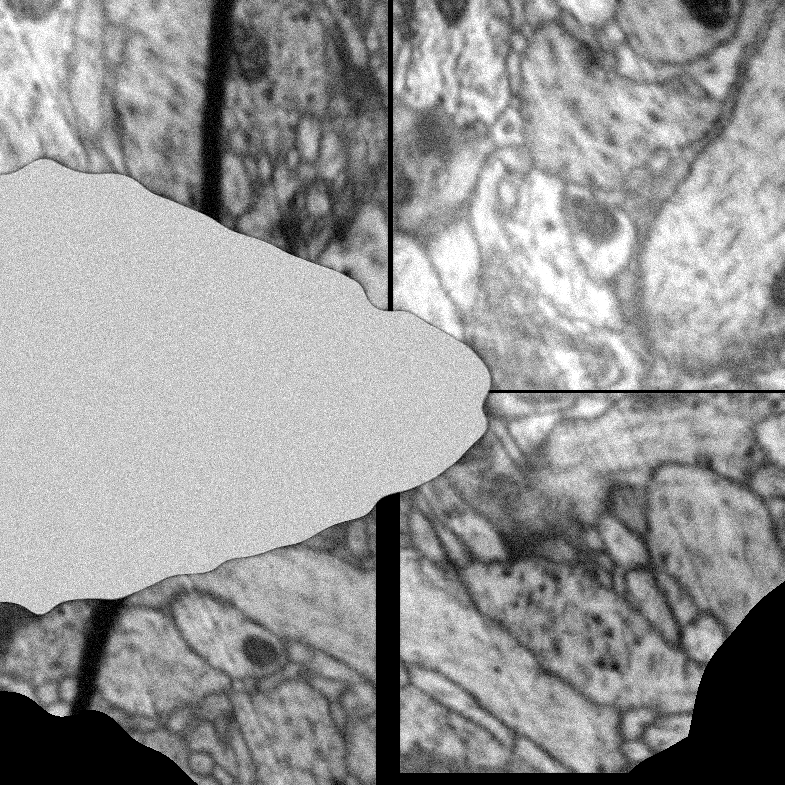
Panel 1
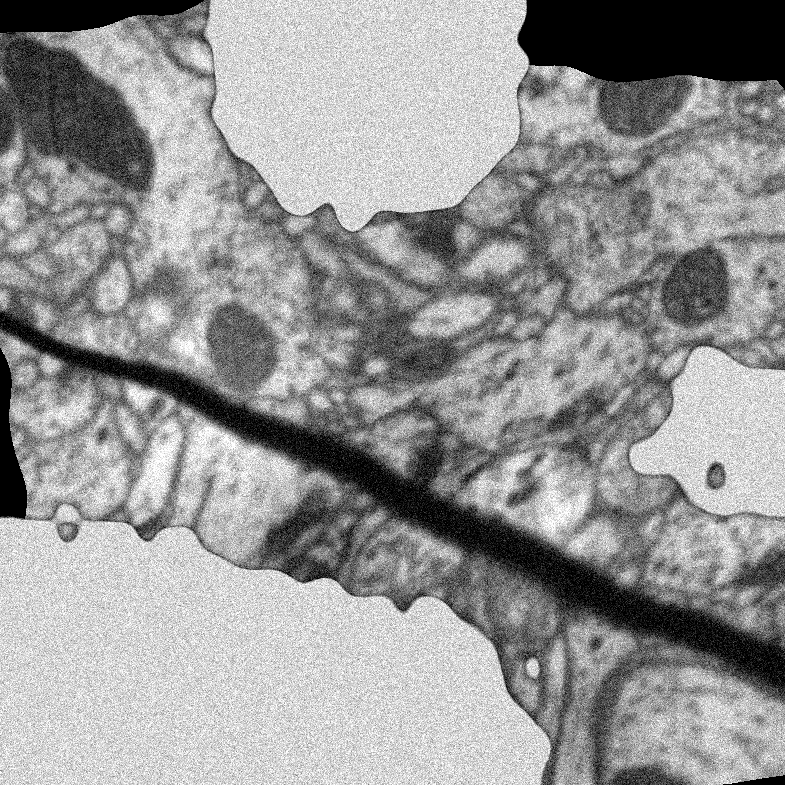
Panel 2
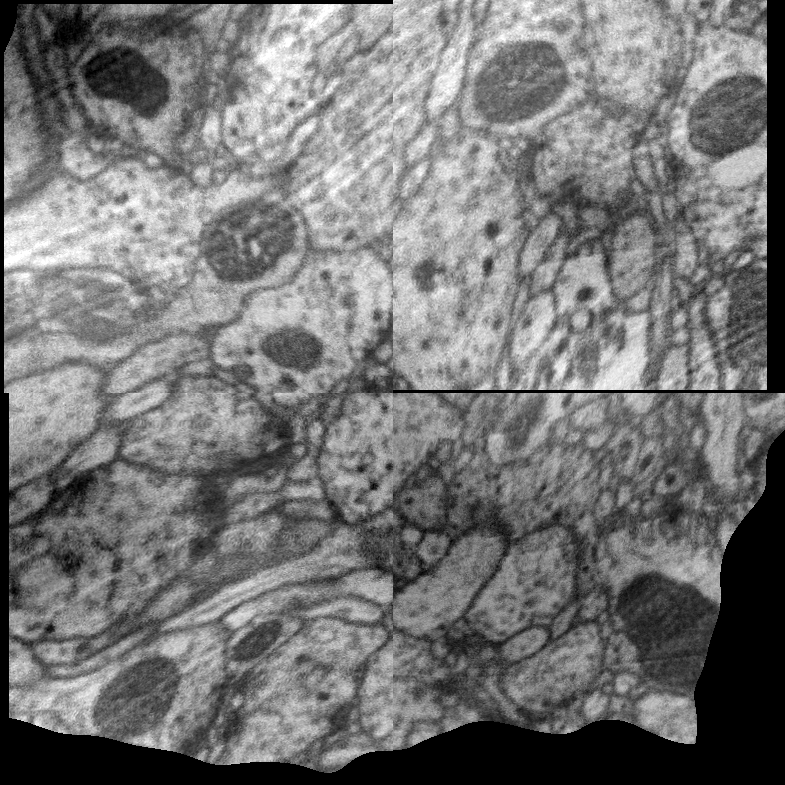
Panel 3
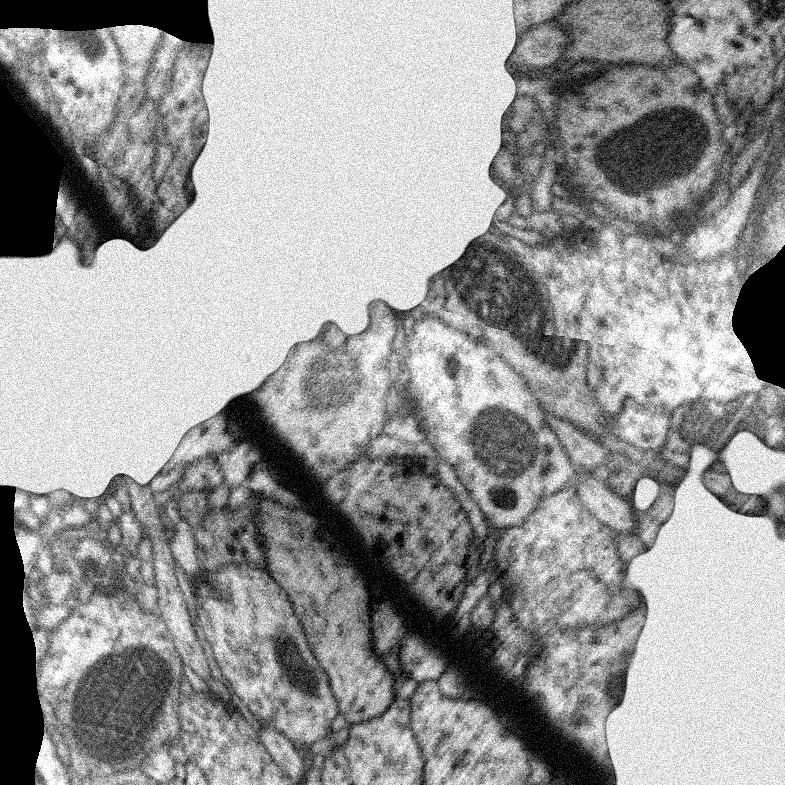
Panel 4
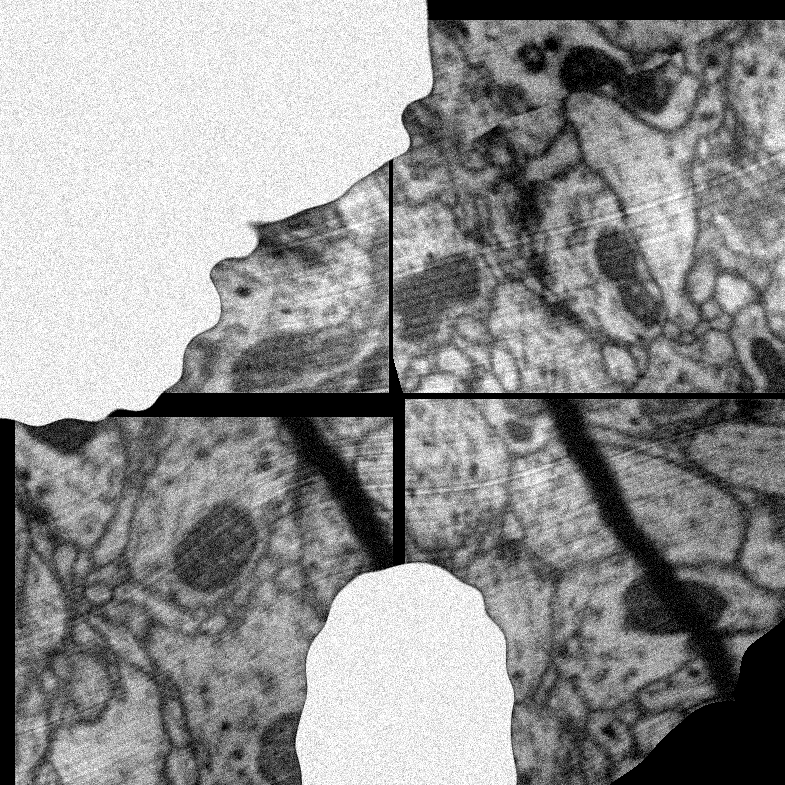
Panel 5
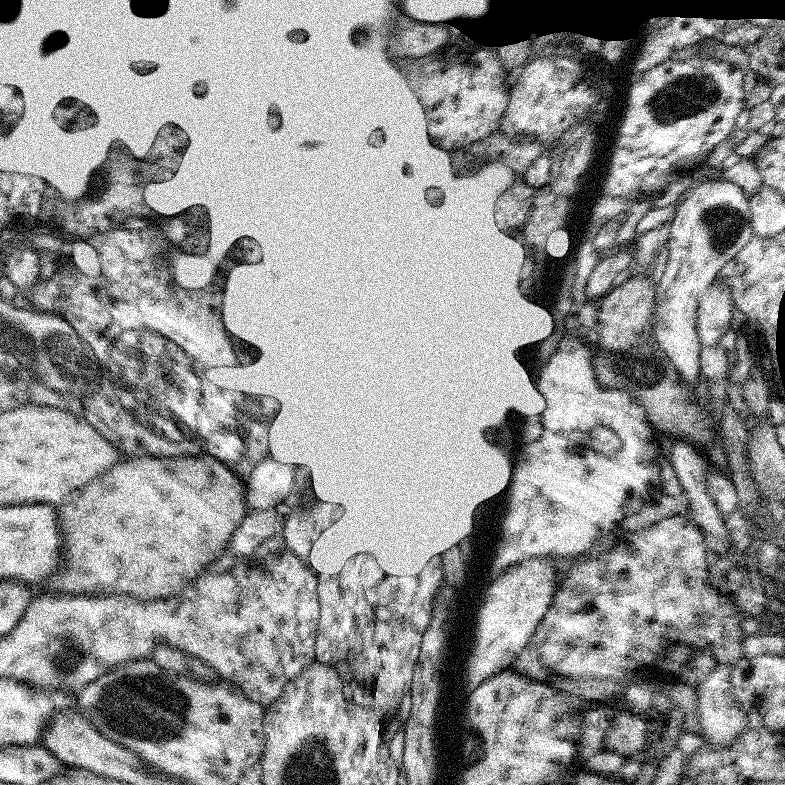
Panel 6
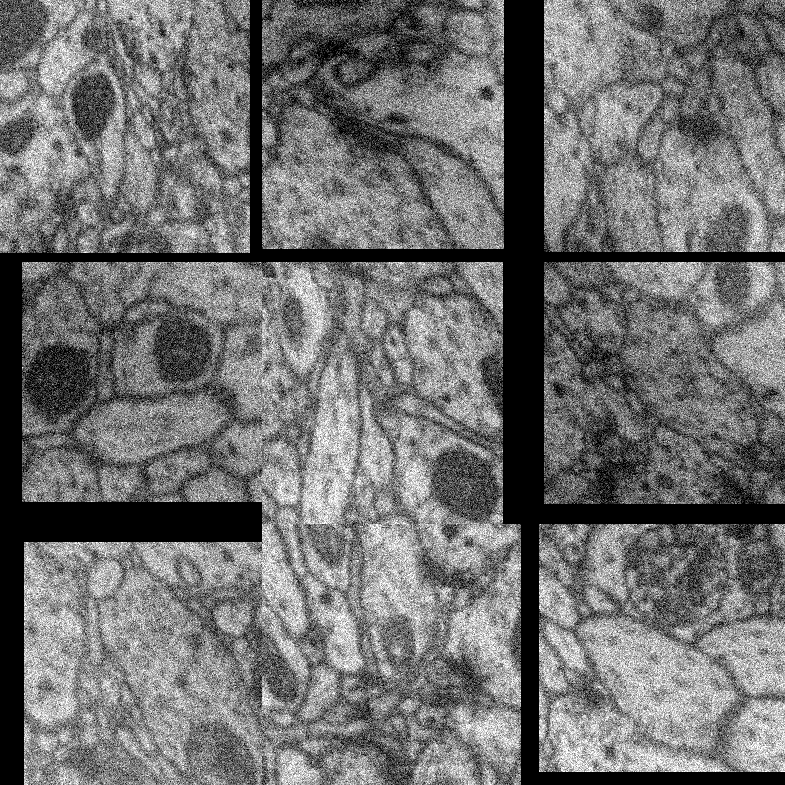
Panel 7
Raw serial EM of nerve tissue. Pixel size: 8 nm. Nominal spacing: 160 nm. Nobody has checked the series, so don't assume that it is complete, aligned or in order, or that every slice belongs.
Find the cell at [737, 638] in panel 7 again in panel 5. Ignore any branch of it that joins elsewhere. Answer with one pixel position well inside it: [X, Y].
[766, 456]

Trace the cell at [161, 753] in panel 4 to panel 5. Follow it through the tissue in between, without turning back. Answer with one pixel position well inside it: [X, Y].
[449, 359]

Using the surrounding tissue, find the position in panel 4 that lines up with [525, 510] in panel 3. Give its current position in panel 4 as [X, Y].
[273, 556]

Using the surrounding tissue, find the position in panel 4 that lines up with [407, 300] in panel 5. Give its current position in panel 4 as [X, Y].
[92, 697]

